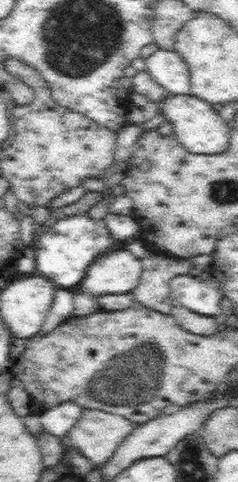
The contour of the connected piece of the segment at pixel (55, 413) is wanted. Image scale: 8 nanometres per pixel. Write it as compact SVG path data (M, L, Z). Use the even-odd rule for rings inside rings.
M74 403L59 404L40 417L42 431L62 440L62 438L69 436L82 414L83 410L74 406Z

